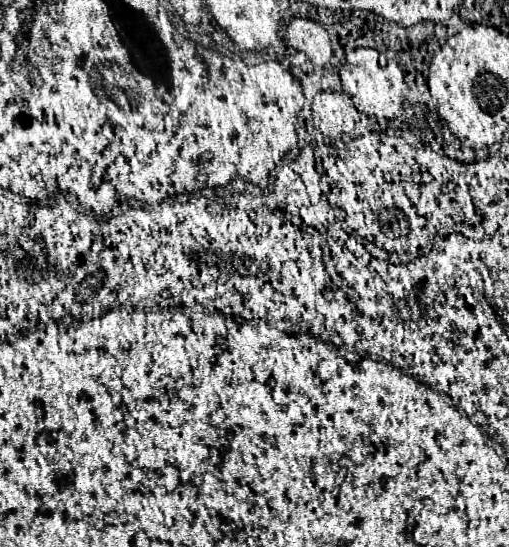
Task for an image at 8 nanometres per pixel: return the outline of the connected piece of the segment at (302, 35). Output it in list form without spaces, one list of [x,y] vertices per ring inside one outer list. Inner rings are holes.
[[[291,19],[285,27],[285,41],[295,51],[305,53],[307,59],[317,67],[329,63],[333,55],[329,33],[309,19]]]

